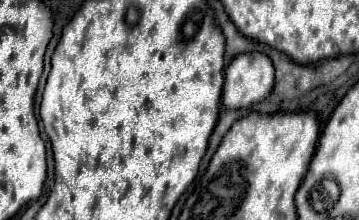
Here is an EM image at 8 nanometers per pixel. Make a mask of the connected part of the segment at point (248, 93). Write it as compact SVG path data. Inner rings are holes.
M241 53L225 69L223 105L241 109L263 101L273 89L273 63L265 53Z

